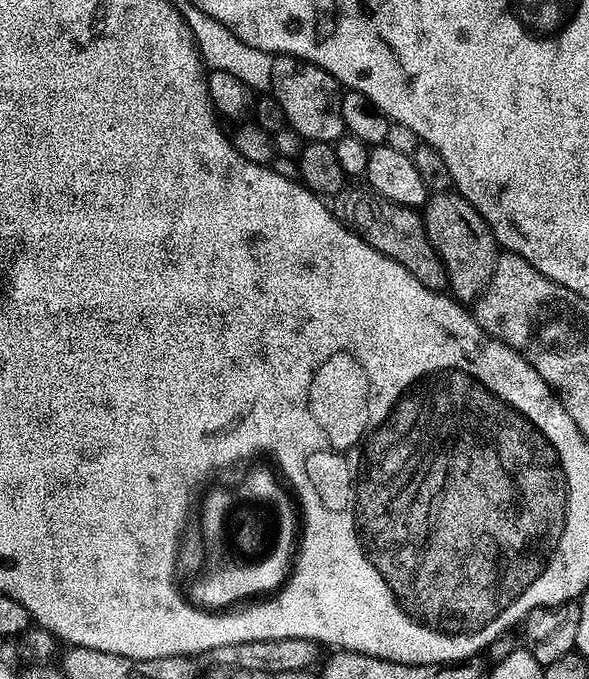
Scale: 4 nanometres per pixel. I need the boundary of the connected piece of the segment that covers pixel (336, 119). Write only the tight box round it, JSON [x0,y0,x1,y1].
[270,55,345,142]

